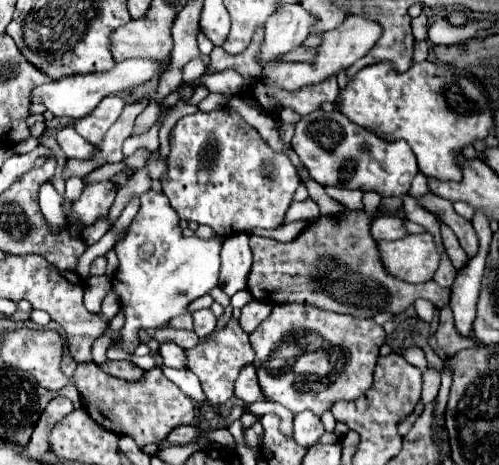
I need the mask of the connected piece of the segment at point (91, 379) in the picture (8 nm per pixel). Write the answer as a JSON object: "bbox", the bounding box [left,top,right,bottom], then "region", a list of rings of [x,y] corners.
{"bbox":[76,362,196,448],"region":[[[86,362],[78,364],[76,388],[86,412],[95,422],[107,430],[134,438],[140,448],[144,444],[160,444],[174,428],[196,422],[194,402],[174,382],[170,382],[160,368],[148,370],[138,382],[126,382],[104,374],[98,364]]]}

